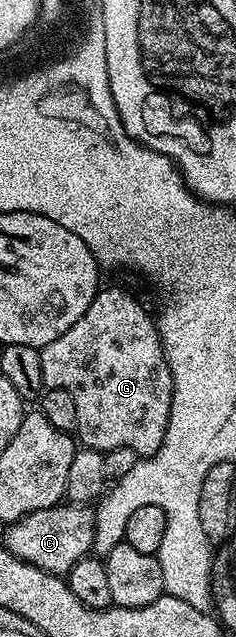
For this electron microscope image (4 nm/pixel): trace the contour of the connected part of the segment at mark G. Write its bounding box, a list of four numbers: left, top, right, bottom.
[40,286,173,456]

